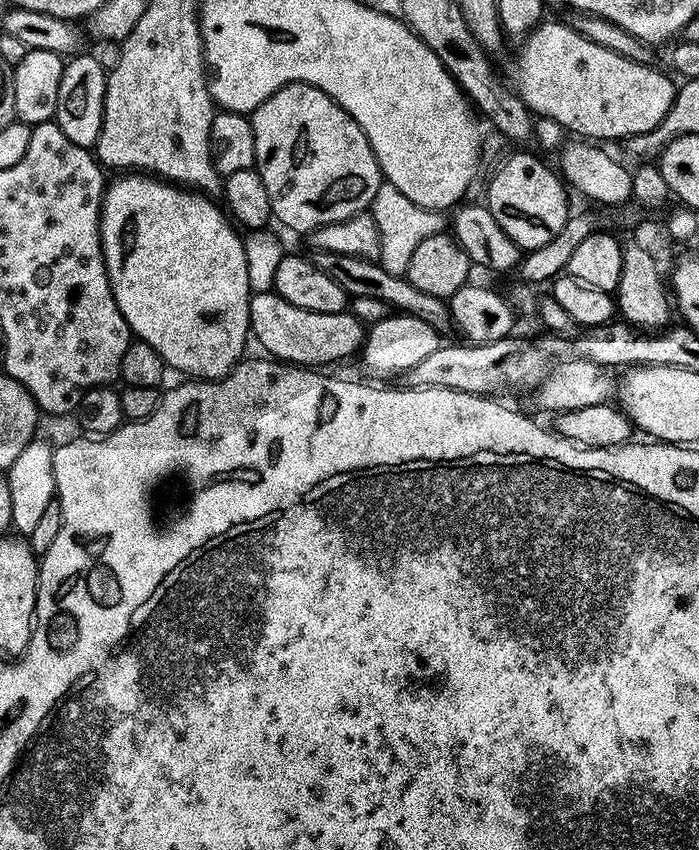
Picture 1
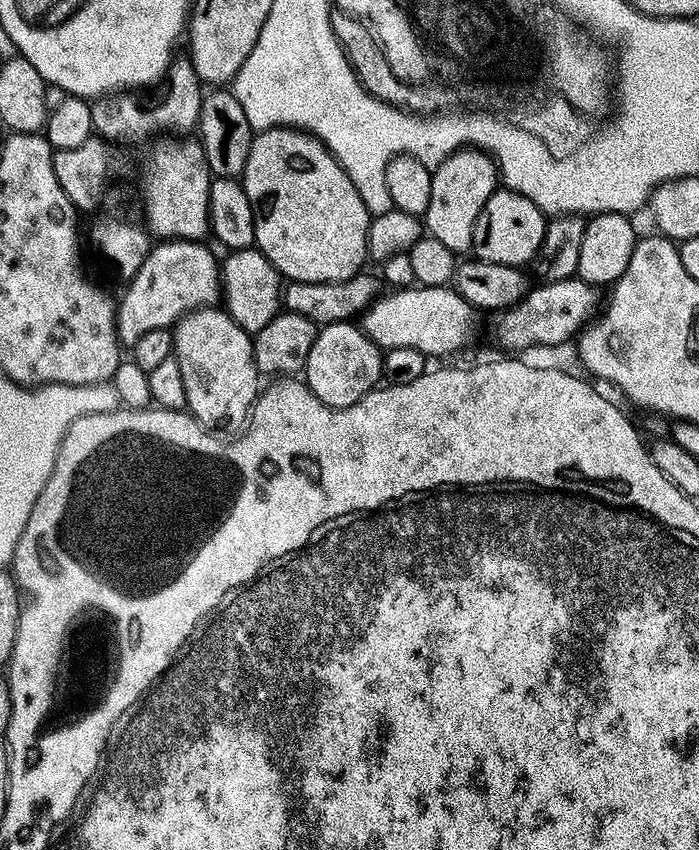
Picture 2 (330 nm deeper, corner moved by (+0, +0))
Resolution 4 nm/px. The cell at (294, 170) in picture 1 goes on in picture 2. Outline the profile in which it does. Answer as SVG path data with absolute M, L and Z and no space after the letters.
M279 126L256 132L246 158L242 183L254 210L255 247L276 267L281 277L289 281L334 282L348 280L363 269L360 267L364 260L369 259L368 207L344 167L318 137L298 128Z

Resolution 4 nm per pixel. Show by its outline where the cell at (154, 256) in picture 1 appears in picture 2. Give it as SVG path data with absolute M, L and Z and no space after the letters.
M216 306L198 308L176 321L172 351L186 385L187 411L201 424L243 425L247 421L262 388L262 373L256 368L252 342L250 333Z

